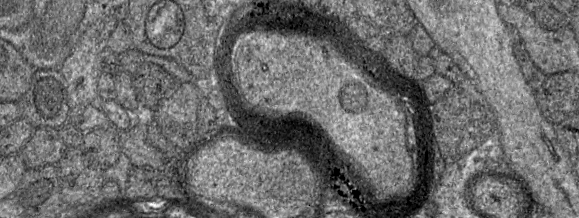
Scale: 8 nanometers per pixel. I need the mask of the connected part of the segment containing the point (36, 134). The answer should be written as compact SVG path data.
M39 127L35 128L19 153L27 168L36 168L47 164L57 165L66 149L58 129Z

